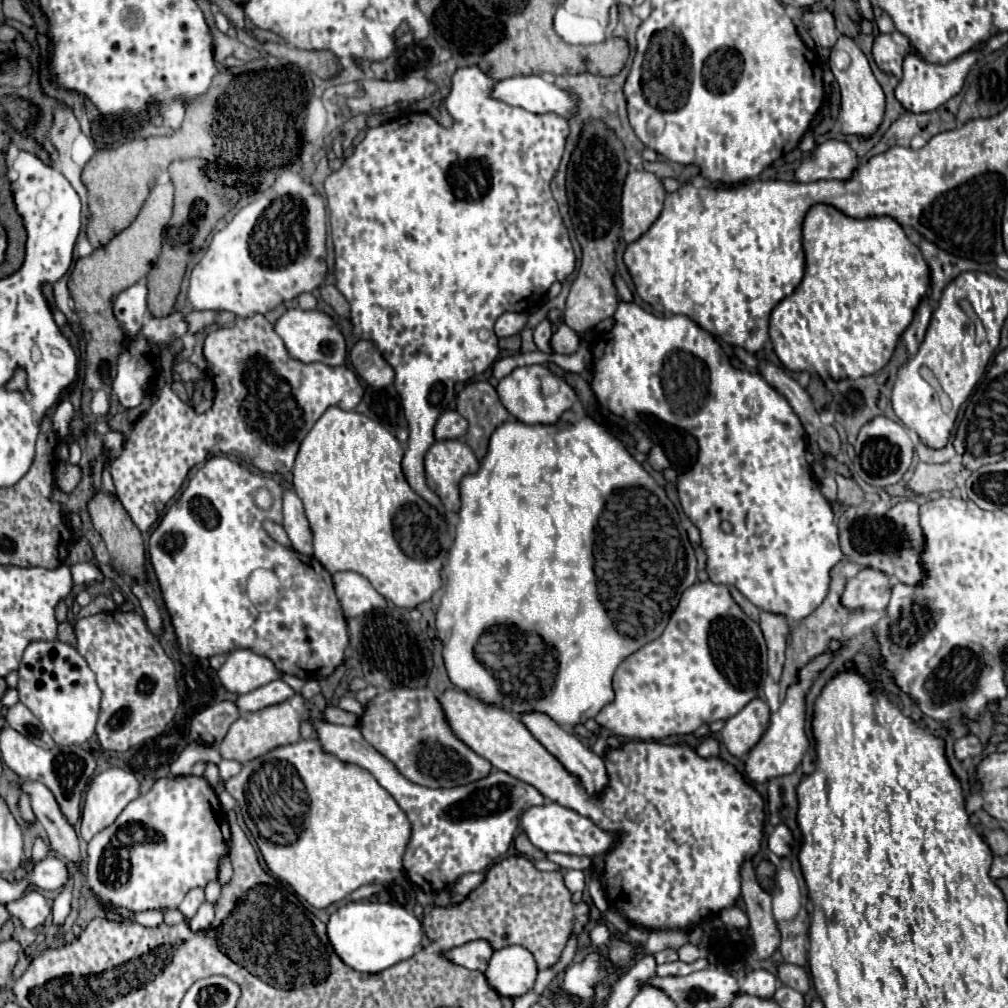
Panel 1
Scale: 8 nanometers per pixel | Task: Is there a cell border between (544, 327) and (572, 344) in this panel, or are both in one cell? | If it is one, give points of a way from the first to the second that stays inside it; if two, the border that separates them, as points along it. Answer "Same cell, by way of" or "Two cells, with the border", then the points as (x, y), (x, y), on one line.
Two cells, with the border (554, 352), (553, 347), (551, 346), (551, 338), (553, 337), (555, 328)

